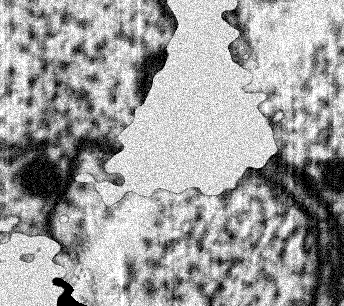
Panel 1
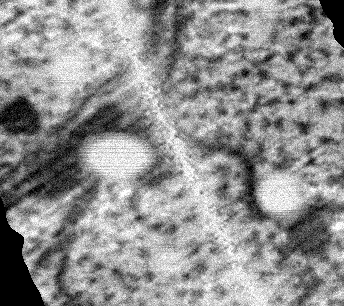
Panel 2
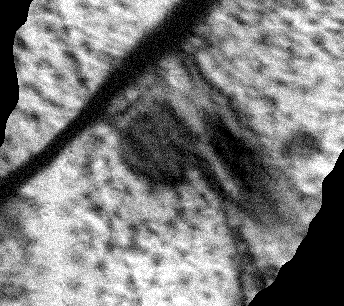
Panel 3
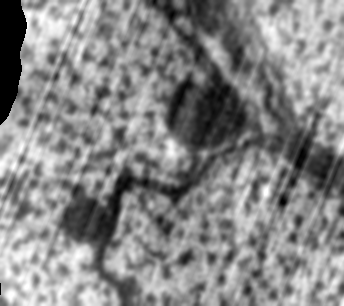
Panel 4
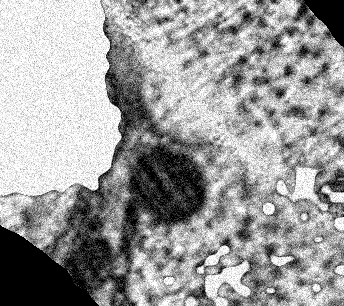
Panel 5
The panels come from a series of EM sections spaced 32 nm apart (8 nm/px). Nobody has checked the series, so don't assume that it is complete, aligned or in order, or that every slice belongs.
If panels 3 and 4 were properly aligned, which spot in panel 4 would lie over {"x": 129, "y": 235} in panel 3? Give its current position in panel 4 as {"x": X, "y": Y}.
{"x": 111, "y": 98}

